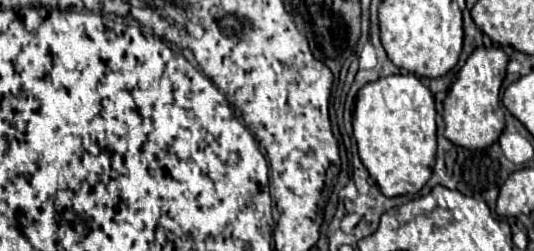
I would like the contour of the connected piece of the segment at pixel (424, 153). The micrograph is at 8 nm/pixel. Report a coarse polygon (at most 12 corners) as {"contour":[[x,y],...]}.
{"contour":[[414,74],[362,86],[358,156],[384,196],[416,194],[436,156]]}

